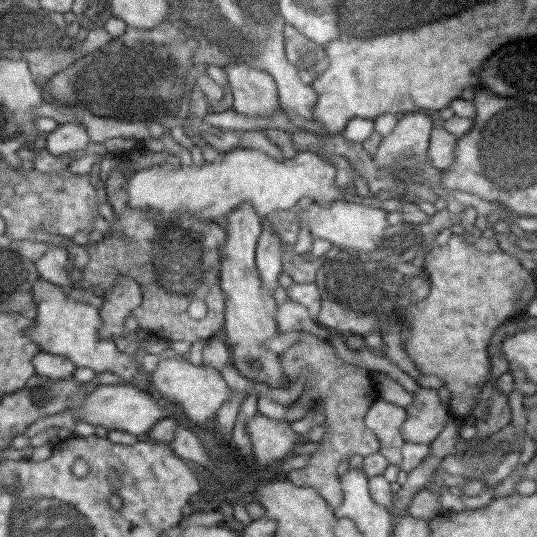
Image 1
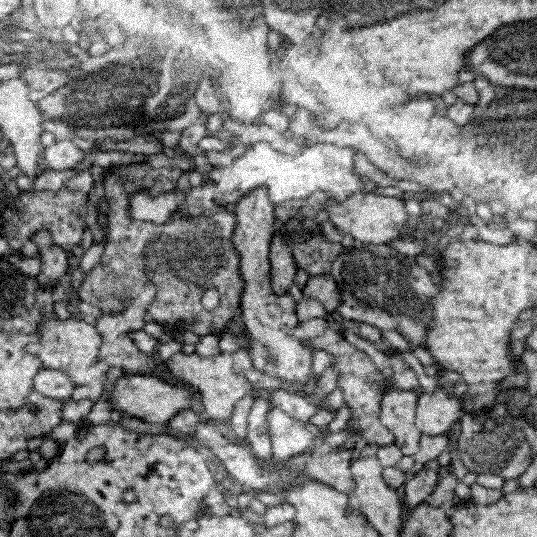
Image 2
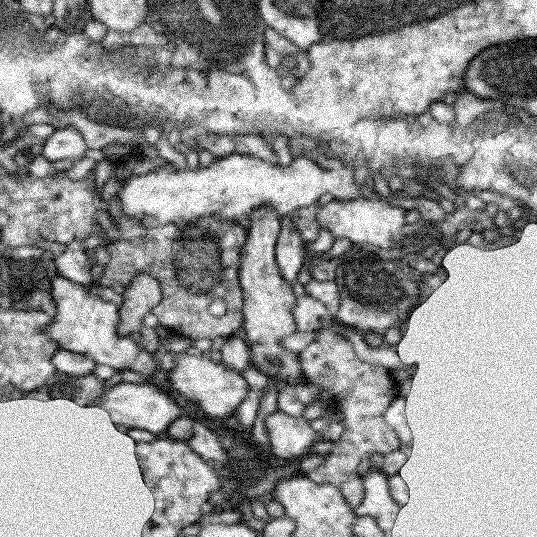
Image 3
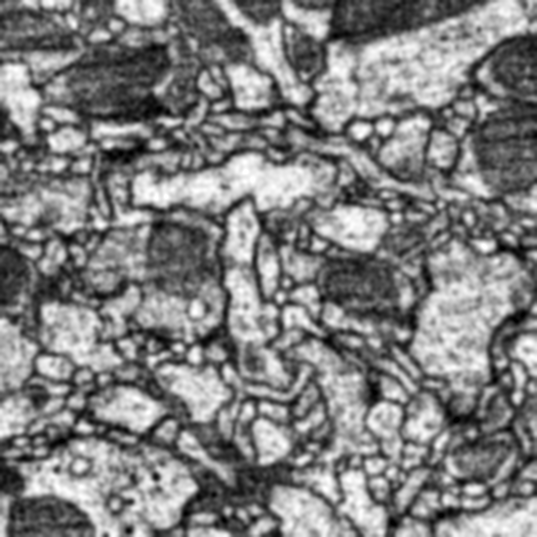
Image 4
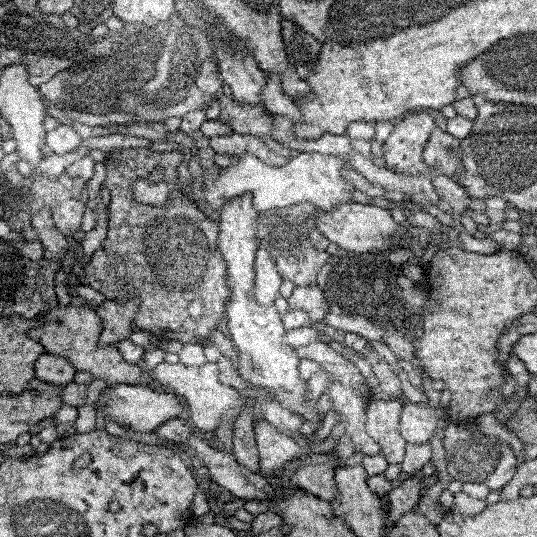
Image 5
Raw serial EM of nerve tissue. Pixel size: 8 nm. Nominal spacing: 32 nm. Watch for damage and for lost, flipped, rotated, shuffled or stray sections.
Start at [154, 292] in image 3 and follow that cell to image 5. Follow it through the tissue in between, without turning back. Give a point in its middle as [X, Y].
[117, 318]

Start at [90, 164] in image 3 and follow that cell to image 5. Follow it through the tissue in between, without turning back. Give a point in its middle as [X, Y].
[84, 169]

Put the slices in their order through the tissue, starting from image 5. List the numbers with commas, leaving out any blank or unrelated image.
5, 2, 4, 1, 3

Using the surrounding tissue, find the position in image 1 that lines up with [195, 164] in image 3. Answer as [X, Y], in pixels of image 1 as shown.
[199, 158]

